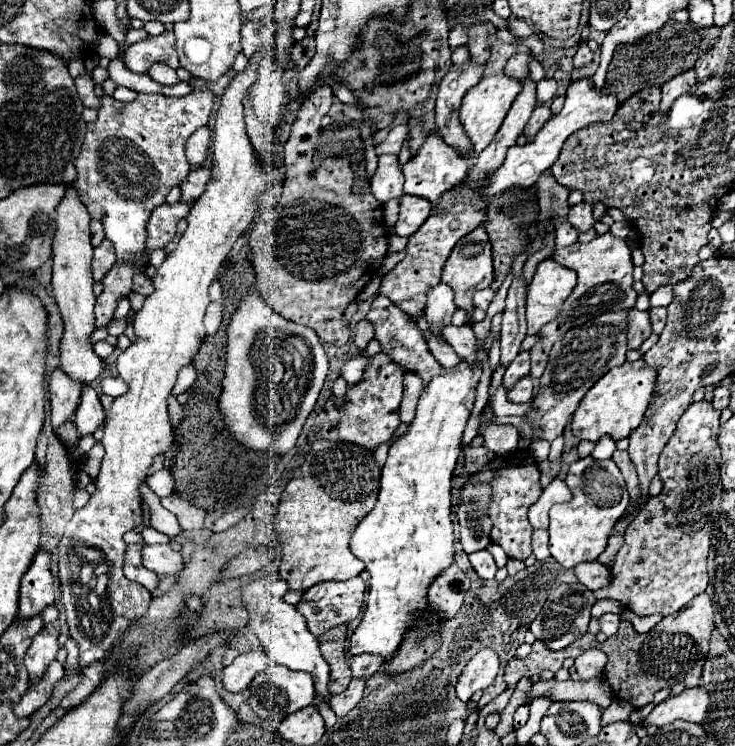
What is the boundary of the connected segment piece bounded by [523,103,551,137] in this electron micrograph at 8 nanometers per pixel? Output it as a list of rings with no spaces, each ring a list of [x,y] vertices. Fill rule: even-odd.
[[[537,105],[535,107],[535,111],[533,111],[533,115],[529,117],[529,121],[527,121],[527,125],[525,125],[525,129],[523,129],[523,133],[527,135],[527,137],[533,137],[535,133],[537,133],[537,129],[541,129],[541,125],[545,125],[545,121],[551,117],[551,109],[549,109],[549,105]]]

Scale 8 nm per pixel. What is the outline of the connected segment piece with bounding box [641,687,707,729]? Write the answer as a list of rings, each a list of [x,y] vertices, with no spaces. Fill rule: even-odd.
[[[703,687],[685,689],[683,693],[667,697],[663,703],[655,705],[655,709],[649,713],[649,717],[643,719],[641,727],[645,727],[645,729],[649,725],[663,727],[677,719],[701,723],[705,719],[705,711],[707,711],[707,691]]]

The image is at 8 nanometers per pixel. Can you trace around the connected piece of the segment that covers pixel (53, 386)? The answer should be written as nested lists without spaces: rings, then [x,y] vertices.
[[[57,367],[49,379],[49,399],[51,399],[51,425],[59,427],[69,421],[77,409],[83,385],[77,385],[71,377],[65,377]]]

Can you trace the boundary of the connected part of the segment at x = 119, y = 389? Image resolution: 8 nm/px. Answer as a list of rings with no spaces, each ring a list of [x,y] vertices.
[[[109,375],[109,377],[103,377],[101,379],[101,393],[105,393],[105,395],[111,397],[117,397],[117,395],[121,395],[125,391],[127,391],[127,385],[119,377]]]

